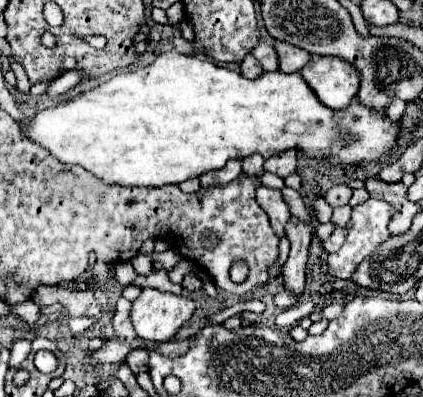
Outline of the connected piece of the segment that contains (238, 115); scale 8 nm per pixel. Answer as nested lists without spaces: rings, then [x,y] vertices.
[[[161,53],[155,63],[147,65],[147,67],[139,67],[135,71],[125,71],[115,75],[113,79],[109,79],[107,83],[99,85],[97,89],[79,95],[71,101],[65,101],[57,107],[49,107],[43,111],[37,111],[37,115],[33,119],[29,119],[27,123],[21,125],[21,131],[35,143],[41,143],[41,147],[45,147],[53,157],[57,157],[61,163],[65,165],[81,165],[83,169],[91,171],[95,177],[99,177],[103,183],[107,185],[147,185],[147,187],[163,187],[163,185],[179,185],[187,179],[193,177],[201,177],[207,171],[217,171],[221,167],[225,167],[225,163],[229,159],[245,159],[253,153],[263,155],[263,159],[269,159],[275,153],[287,151],[287,149],[301,149],[305,151],[309,157],[313,159],[323,159],[323,157],[331,157],[335,161],[339,161],[341,165],[353,165],[353,163],[377,163],[385,153],[389,153],[399,137],[399,121],[391,121],[385,113],[379,115],[379,111],[371,111],[369,107],[363,107],[363,103],[359,103],[359,99],[355,97],[355,103],[351,103],[351,107],[347,107],[347,111],[331,111],[329,107],[323,107],[319,103],[319,99],[315,99],[315,93],[307,87],[307,81],[301,77],[301,73],[281,73],[281,71],[273,71],[273,73],[263,73],[257,79],[245,79],[243,75],[239,75],[237,71],[231,71],[227,67],[219,67],[207,59],[201,57],[193,57],[193,55],[181,55],[181,53]]]

